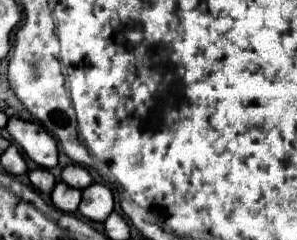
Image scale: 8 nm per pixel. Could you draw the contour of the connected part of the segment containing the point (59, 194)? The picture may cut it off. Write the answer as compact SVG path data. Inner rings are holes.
M58 182L56 188L52 190L50 198L52 198L52 204L58 210L62 210L62 212L76 212L78 204L80 204L80 198L82 198L82 192L76 190L76 188L66 186L64 182Z

